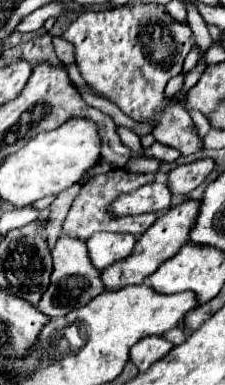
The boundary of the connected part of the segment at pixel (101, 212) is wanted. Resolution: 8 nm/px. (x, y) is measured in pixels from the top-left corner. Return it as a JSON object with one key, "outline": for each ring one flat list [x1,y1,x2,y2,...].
{"outline":[[112,168,110,172,106,174,98,174,94,178,90,178,80,194,76,196,76,200,72,202,70,206,70,212,62,224,62,232,64,234,72,234,76,238,80,238,82,242,86,242,94,232,128,232,128,234,134,234,134,236,140,236,154,220,156,220,156,214,142,214,142,216,124,216,124,218,116,218,108,212,108,206,122,194,128,194,144,184,150,184,154,182,154,174,132,174,124,168]]}

